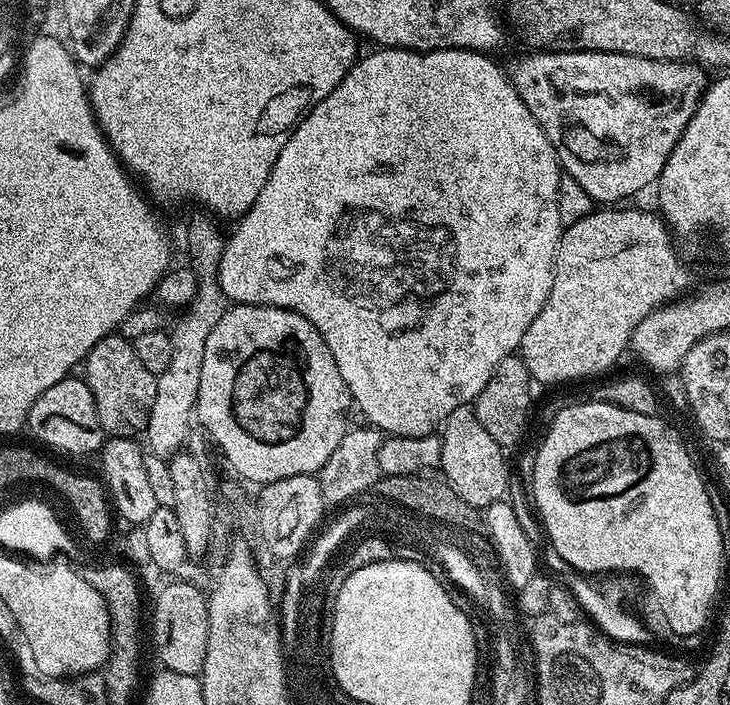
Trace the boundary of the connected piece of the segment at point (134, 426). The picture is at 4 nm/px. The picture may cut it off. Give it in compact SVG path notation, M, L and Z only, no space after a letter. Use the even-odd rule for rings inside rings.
M117 334L102 338L102 342L90 350L82 371L82 379L88 384L94 406L98 410L98 422L109 437L132 438L137 435L135 432L143 433L147 429L150 410L154 406L156 376L150 374L138 354L134 354L130 340Z

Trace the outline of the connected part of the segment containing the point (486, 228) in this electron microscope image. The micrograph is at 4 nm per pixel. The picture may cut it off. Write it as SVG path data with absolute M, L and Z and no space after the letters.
M377 47L377 48L376 48L376 49L375 49L375 50L372 50L372 51L376 51L376 52L372 52L372 53L370 53L370 54L369 54L369 56L364 56L364 55L361 55L361 56L360 56L360 57L359 57L359 59L357 59L357 61L356 61L356 63L355 63L355 64L353 64L353 65L352 65L352 68L351 68L351 69L350 69L350 71L349 71L349 72L348 72L348 73L347 73L347 74L345 74L345 75L344 75L344 77L343 77L343 78L342 78L342 82L338 82L338 86L337 86L337 87L336 87L336 89L334 89L334 91L332 91L332 93L330 93L330 95L328 95L328 96L327 96L327 97L326 97L326 98L322 98L322 102L318 102L318 103L317 103L317 104L316 104L316 105L315 105L315 106L314 106L314 107L312 107L312 109L311 109L311 110L310 110L310 111L308 111L308 115L307 115L307 116L305 116L305 117L304 117L304 119L303 119L303 120L301 120L301 121L300 121L300 123L299 123L299 124L297 124L297 125L296 125L296 129L295 129L295 130L293 130L293 131L292 131L292 133L291 133L291 134L290 134L290 138L289 138L289 139L288 139L288 141L287 141L287 142L286 142L286 146L282 146L282 154L278 154L278 162L274 162L274 170L270 170L270 178L269 178L269 179L268 179L268 181L267 181L267 182L266 182L266 186L262 186L262 194L258 194L258 198L257 198L257 199L256 199L256 200L255 200L255 202L254 202L254 203L253 203L253 204L252 204L252 205L251 205L251 206L250 206L250 210L249 210L249 211L248 211L248 212L245 212L245 213L244 213L244 215L243 215L243 216L241 216L241 217L239 217L239 220L238 220L238 223L237 223L237 224L240 224L240 225L238 225L238 226L237 226L237 228L236 228L236 229L234 229L234 230L233 230L233 232L232 232L232 236L231 236L231 232L230 232L230 235L229 235L229 236L228 236L228 237L227 237L227 239L225 239L225 241L224 241L224 249L223 249L223 250L222 250L222 258L221 258L221 259L220 259L220 265L219 265L219 266L218 266L218 274L217 274L217 275L216 275L216 281L217 281L217 282L218 282L218 283L220 283L220 285L221 285L221 286L222 286L222 292L223 292L223 294L224 294L224 296L225 296L225 297L226 297L226 298L227 298L227 299L228 299L228 301L230 301L230 302L231 302L231 303L232 303L232 304L261 304L261 305L262 305L262 306L274 306L274 307L275 307L275 308L285 308L285 309L286 309L286 310L290 310L290 311L291 311L291 312L297 312L297 313L298 313L298 314L302 314L302 318L306 318L306 319L307 319L307 320L308 320L308 321L309 321L309 322L310 322L310 323L311 323L311 324L312 324L312 325L314 325L314 327L316 327L316 329L317 329L317 330L318 330L318 334L322 334L322 338L323 338L323 339L324 339L324 341L325 341L325 342L326 342L326 346L330 346L330 354L334 354L334 362L335 362L335 363L336 363L336 365L337 365L337 366L338 366L338 374L342 374L342 382L346 382L346 386L347 386L347 387L348 387L348 395L349 395L349 396L351 396L351 398L352 398L352 403L353 403L353 405L355 405L355 407L356 407L356 408L357 408L357 409L358 409L358 408L359 408L359 407L360 407L360 412L361 412L361 414L362 414L362 415L364 415L364 416L365 416L365 418L366 418L366 419L368 419L368 420L365 420L365 421L367 421L367 423L368 423L368 424L369 424L369 425L371 425L371 427L373 427L373 428L375 428L375 429L377 429L377 430L379 430L379 431L380 431L380 432L381 432L381 433L384 433L384 434L387 434L387 435L388 435L388 436L430 436L430 435L433 435L433 433L435 433L435 432L436 432L436 431L437 431L437 429L439 429L439 428L440 428L440 427L441 427L441 425L443 425L443 423L444 423L444 420L445 420L445 419L446 419L446 417L448 417L448 416L449 416L449 414L450 414L450 413L452 413L452 412L453 412L453 411L454 411L454 410L458 410L458 406L462 406L462 405L463 405L463 404L466 404L466 405L471 405L471 404L472 404L472 403L473 403L473 401L475 401L475 398L476 398L476 396L477 396L477 395L478 395L478 394L479 394L479 392L480 392L480 391L481 391L481 390L482 390L482 386L486 386L486 382L490 382L490 374L494 374L494 370L495 370L495 369L496 369L496 367L497 367L497 366L498 366L498 362L502 362L502 358L506 358L506 357L507 357L507 356L510 356L510 355L513 355L513 353L515 353L515 352L516 352L516 351L517 351L517 349L519 349L519 347L520 347L520 343L521 343L521 342L522 342L522 338L523 338L523 337L524 337L524 335L525 335L525 334L526 334L526 330L527 330L527 329L528 329L528 327L529 327L529 326L530 326L530 322L534 322L534 318L538 318L538 314L539 314L539 313L540 313L540 311L541 311L541 310L542 310L542 306L543 306L543 305L544 305L544 304L545 304L545 302L547 302L547 300L548 300L548 295L549 295L549 294L550 294L550 290L551 290L551 289L552 289L552 274L553 274L553 271L554 271L554 265L555 265L555 262L556 262L556 251L557 251L557 250L558 250L558 246L559 246L559 245L560 245L560 234L561 234L561 231L562 231L562 227L561 227L561 224L560 224L560 220L559 220L559 202L558 202L558 198L559 198L559 186L560 186L560 182L561 182L561 179L562 179L562 169L561 169L561 167L560 167L560 160L559 160L559 159L558 159L558 158L557 158L557 157L556 157L556 151L555 151L555 150L554 150L554 146L553 146L553 145L552 145L552 143L551 143L551 142L550 142L550 138L546 138L546 134L545 134L545 133L544 133L544 131L543 131L543 130L542 130L542 126L538 126L538 122L537 122L537 121L536 121L536 119L535 119L535 118L534 118L534 114L530 114L530 110L526 110L526 102L522 102L522 98L521 98L521 97L520 97L520 95L519 95L519 94L518 94L518 90L517 90L517 89L516 89L516 88L515 88L515 86L513 86L513 85L512 85L512 81L511 81L511 79L509 79L509 77L508 77L508 76L507 76L507 75L506 75L506 72L505 72L505 69L504 69L504 72L503 72L503 70L502 70L502 69L500 69L500 68L499 68L499 66L498 66L498 65L496 65L496 64L495 64L495 62L494 62L494 61L492 61L492 60L491 60L491 59L492 59L492 58L493 58L493 57L492 57L492 56L491 56L491 55L488 55L488 54L485 54L485 53L483 53L483 52L473 52L473 51L472 51L472 49L471 49L471 48L437 48L437 49L436 49L436 51L434 51L434 52L417 52L417 51L415 51L415 50L413 50L413 49L410 49L410 48L381 48L381 47Z

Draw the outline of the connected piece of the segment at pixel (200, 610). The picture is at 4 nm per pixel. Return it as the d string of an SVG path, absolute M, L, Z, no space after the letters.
M168 584L156 596L156 605L152 608L152 644L156 647L156 656L160 659L158 662L160 668L168 668L174 674L186 674L187 676L199 677L204 671L206 662L206 642L208 641L208 596L200 593L192 584Z

